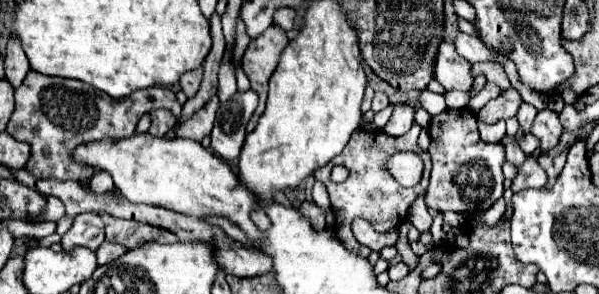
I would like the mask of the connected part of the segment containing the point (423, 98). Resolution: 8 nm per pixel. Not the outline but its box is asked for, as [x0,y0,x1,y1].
[419,89,447,117]

